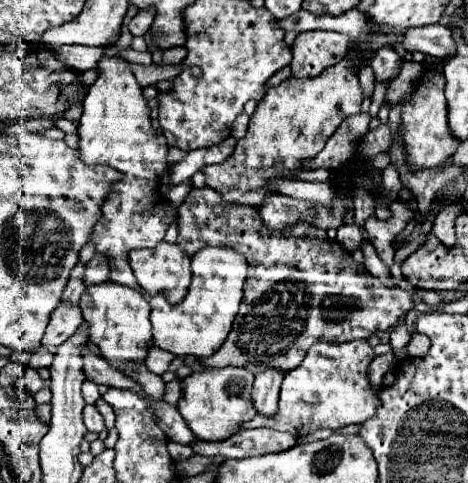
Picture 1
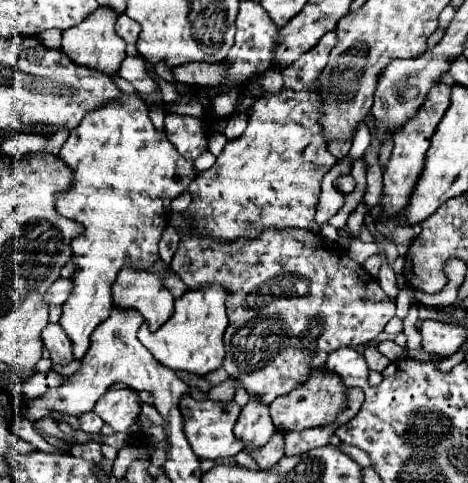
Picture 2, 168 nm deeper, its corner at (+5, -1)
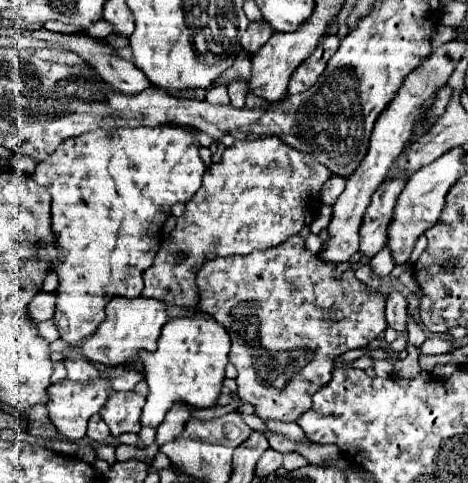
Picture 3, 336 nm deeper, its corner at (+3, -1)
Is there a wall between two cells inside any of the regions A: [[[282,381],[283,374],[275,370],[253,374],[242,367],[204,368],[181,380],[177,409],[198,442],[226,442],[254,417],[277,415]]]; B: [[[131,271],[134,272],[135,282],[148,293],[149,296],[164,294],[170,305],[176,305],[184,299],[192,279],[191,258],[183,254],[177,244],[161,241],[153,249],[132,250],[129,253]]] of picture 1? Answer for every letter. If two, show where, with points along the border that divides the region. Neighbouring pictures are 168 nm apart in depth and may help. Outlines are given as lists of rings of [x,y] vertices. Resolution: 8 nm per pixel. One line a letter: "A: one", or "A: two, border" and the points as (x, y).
A: two, border (255, 374), (250, 387), (249, 400), (251, 408), (257, 415)
B: one

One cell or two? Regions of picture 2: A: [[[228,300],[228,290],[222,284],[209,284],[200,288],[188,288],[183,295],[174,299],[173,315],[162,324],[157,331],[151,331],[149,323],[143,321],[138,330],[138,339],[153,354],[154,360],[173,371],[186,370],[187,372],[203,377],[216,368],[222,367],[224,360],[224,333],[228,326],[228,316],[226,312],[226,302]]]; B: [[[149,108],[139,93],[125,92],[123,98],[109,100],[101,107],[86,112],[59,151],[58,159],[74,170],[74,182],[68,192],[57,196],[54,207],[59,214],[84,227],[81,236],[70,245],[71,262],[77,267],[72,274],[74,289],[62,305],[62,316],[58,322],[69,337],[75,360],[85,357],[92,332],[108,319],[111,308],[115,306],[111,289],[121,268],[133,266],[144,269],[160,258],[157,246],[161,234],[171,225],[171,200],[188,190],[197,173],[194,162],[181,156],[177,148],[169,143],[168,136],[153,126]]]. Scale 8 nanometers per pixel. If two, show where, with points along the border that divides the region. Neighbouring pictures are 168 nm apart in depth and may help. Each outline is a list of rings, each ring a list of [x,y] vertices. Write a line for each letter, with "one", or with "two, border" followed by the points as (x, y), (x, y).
A: one
B: one

